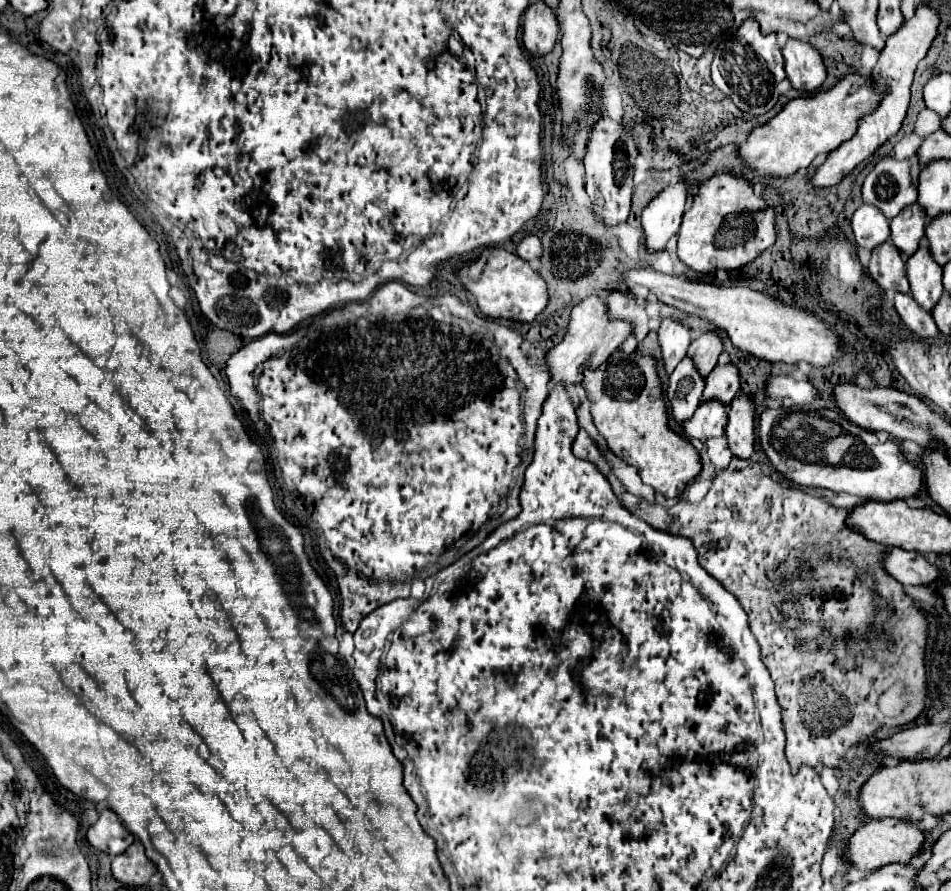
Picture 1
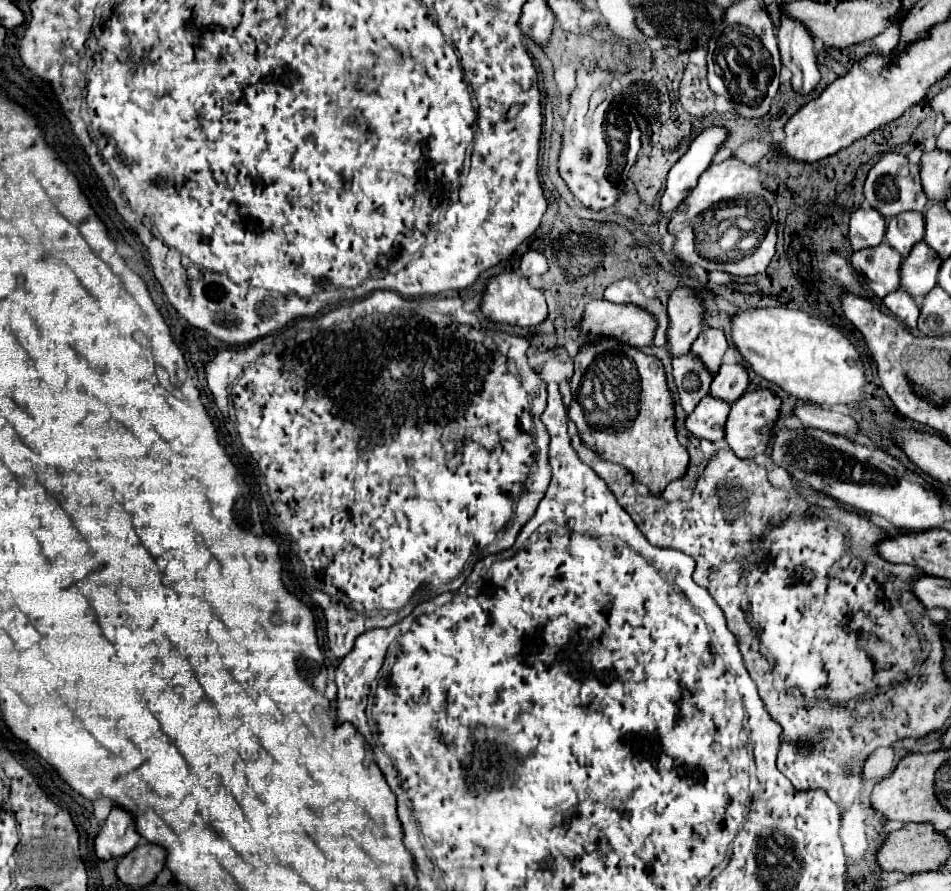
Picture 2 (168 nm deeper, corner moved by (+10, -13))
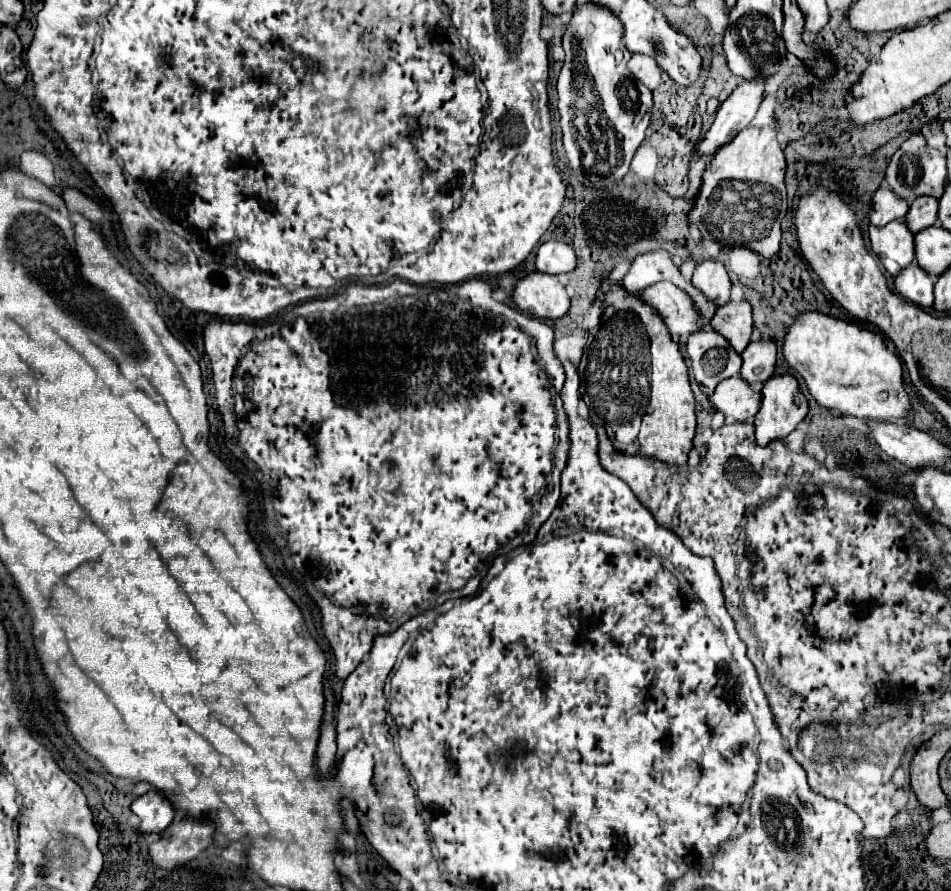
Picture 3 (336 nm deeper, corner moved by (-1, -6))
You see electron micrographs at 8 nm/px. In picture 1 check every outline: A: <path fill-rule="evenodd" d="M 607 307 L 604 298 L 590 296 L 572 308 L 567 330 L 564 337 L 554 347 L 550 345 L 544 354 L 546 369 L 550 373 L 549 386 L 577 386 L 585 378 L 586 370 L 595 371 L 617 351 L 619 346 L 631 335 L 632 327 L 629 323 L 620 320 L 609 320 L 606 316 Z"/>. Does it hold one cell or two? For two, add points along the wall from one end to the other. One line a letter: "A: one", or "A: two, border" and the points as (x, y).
A: one

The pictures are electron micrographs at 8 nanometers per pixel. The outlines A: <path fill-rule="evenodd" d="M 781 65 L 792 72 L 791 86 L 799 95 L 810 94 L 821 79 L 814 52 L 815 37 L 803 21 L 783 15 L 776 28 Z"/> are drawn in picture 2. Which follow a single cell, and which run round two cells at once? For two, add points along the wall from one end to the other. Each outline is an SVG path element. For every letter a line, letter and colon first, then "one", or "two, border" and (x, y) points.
A: one

